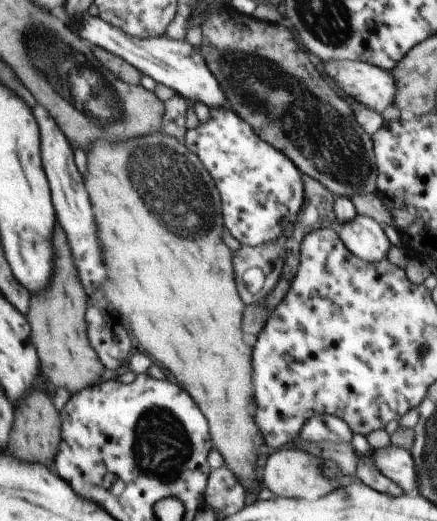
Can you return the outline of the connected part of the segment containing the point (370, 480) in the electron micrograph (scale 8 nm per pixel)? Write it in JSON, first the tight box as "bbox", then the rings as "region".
{"bbox":[350,433,403,497],"region":[[[360,433],[351,435],[350,446],[356,453],[356,480],[370,486],[371,489],[381,493],[397,497],[403,494],[403,490],[396,486],[393,481],[379,473],[378,469],[372,466],[372,449],[366,444],[364,436]]]}

